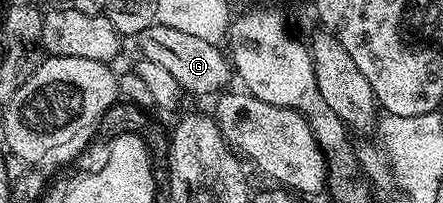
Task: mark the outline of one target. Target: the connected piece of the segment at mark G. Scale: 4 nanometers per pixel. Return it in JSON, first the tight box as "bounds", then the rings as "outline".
{"bounds":[136,22,232,97],"outline":[[[155,22],[138,32],[136,43],[142,51],[141,59],[157,62],[164,70],[169,70],[183,93],[195,92],[198,96],[213,97],[229,85],[226,83],[229,82],[230,76],[232,80],[232,65],[227,53],[219,45],[196,38],[195,35],[184,34],[181,30]]]}

